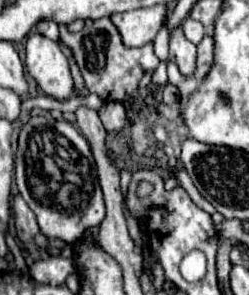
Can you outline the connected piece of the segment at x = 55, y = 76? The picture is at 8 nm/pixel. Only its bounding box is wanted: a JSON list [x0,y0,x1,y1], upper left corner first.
[25,33,73,101]

